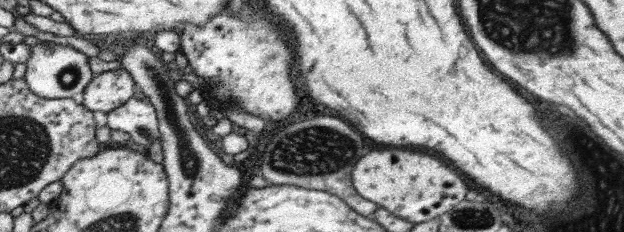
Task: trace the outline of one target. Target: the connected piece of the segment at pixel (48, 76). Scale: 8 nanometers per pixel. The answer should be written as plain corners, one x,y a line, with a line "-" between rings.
54,43
37,44
30,47
30,56
24,62
26,70
24,82
27,89
44,99
66,99
76,93
82,93
84,87
93,79
88,57
70,47

